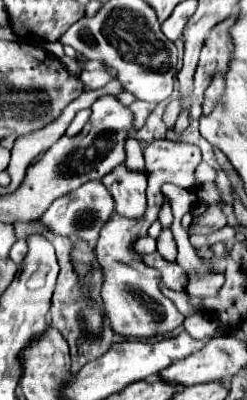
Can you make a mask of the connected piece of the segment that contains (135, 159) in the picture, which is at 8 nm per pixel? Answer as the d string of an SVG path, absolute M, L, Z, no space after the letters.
M128 138L126 140L126 159L125 164L128 164L129 170L142 171L146 177L145 160L143 156L143 149L140 148L140 144L134 140L134 138Z

